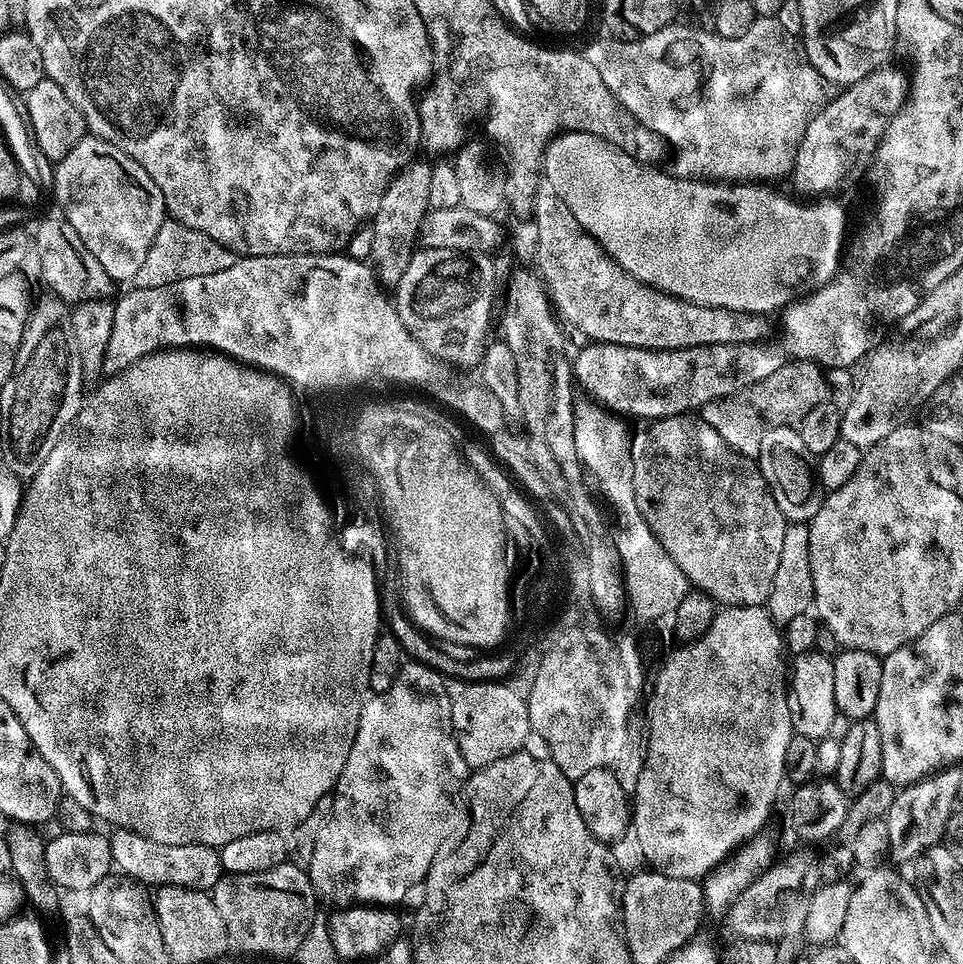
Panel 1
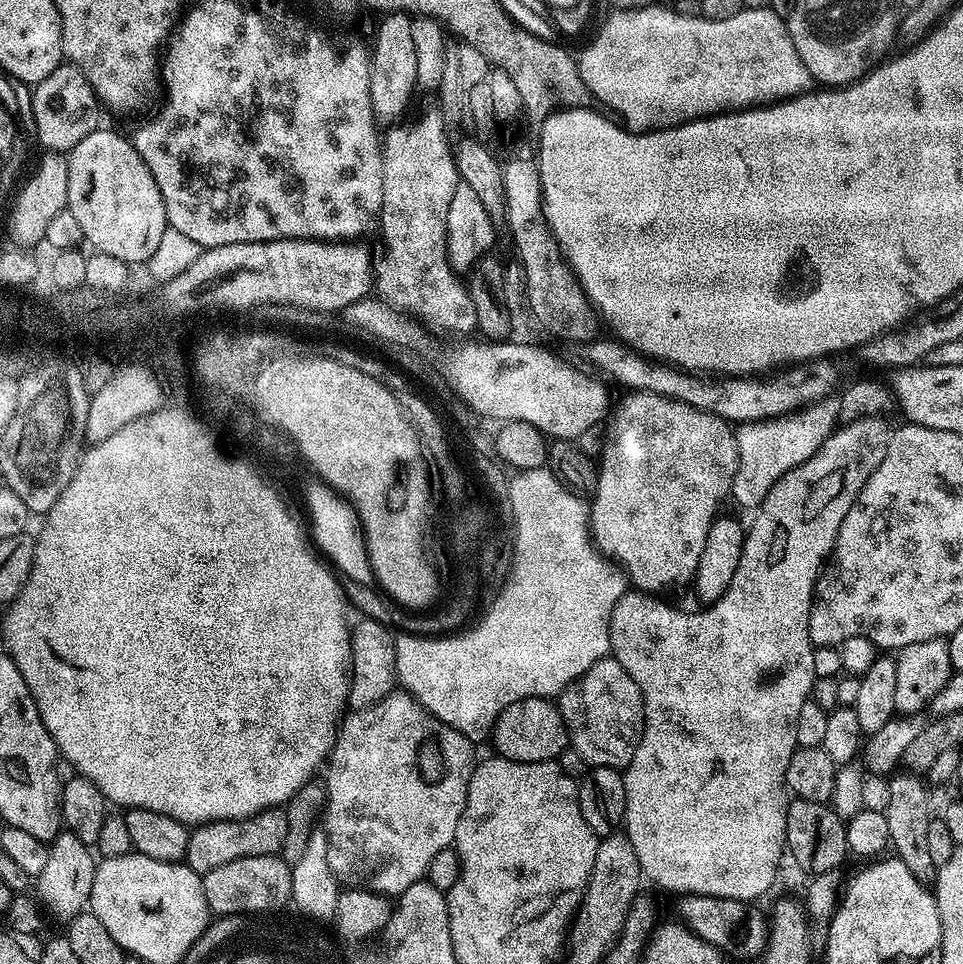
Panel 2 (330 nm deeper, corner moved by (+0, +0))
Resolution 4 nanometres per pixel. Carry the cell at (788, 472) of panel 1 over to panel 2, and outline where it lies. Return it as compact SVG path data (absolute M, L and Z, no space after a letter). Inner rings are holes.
M871 416L870 418L858 418L857 420L847 421L843 426L837 427L830 438L826 438L826 442L822 442L813 456L806 462L802 462L798 466L794 466L794 470L790 470L786 474L782 474L782 478L778 478L778 482L774 482L774 490L770 490L770 494L766 494L766 498L761 502L760 507L755 509L752 520L752 525L747 525L746 535L744 537L744 545L740 548L740 561L738 566L732 569L732 577L730 578L730 586L722 594L722 598L711 601L701 612L679 612L676 608L671 608L668 604L663 604L663 599L655 598L653 595L645 594L639 590L625 591L622 598L618 598L618 602L614 606L614 614L610 614L610 656L611 659L617 660L626 670L626 674L630 674L630 678L634 678L634 682L638 682L640 693L644 695L644 729L642 730L642 738L638 742L638 750L634 750L634 758L629 762L628 767L623 769L622 775L624 785L626 786L626 814L622 825L623 831L630 838L630 846L634 846L634 854L638 854L638 862L640 863L641 873L645 877L648 876L660 888L665 888L668 892L676 892L675 894L702 894L703 896L717 896L718 898L734 898L745 902L756 902L759 896L764 896L768 892L768 887L776 880L776 871L781 871L782 861L786 856L786 810L790 793L785 785L786 766L790 766L790 758L795 754L798 747L796 742L796 723L798 722L798 713L802 711L802 706L810 699L812 695L812 684L817 676L814 668L814 656L816 648L810 638L810 610L812 609L812 598L816 590L816 579L820 577L820 573L831 557L832 547L836 545L838 532L842 526L842 522L846 518L846 514L850 514L850 506L854 506L854 502L858 498L858 494L862 490L862 486L866 486L866 482L870 478L870 474L874 474L874 470L878 470L878 466L882 462L882 458L886 458L886 450L888 443L892 437L893 429L888 428L887 419L884 416Z

